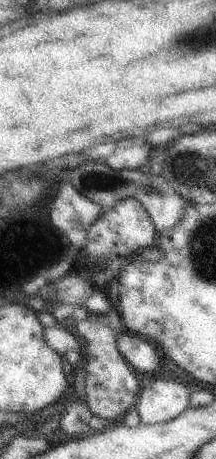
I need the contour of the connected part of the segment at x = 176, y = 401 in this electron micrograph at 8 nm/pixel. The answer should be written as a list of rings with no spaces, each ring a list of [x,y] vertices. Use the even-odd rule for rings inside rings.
[[[159,379],[151,387],[142,389],[134,407],[145,425],[163,425],[190,407],[190,395],[185,385]]]

